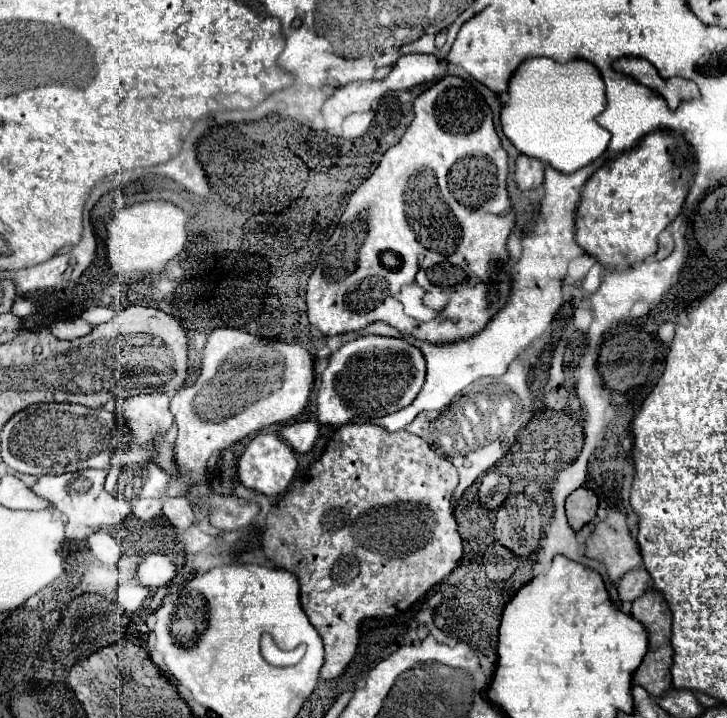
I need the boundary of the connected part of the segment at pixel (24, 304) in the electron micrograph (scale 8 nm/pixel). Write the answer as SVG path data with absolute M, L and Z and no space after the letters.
M18 296L18 300L16 300L14 306L12 306L12 314L20 316L20 318L26 318L26 316L30 316L32 312L36 312L36 304L34 304L30 298Z

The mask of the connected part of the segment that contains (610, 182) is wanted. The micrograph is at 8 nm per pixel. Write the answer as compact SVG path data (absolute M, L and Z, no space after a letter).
M678 132L648 134L636 148L606 162L590 176L576 210L576 242L608 268L628 268L654 256L658 234L680 214L694 174L694 152Z

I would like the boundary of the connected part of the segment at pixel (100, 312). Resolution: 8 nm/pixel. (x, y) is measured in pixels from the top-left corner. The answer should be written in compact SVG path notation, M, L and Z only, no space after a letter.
M104 306L88 308L88 310L82 314L82 318L84 318L86 322L94 324L94 326L104 324L104 322L110 322L114 316L116 316L116 310L112 310L112 308L104 308Z

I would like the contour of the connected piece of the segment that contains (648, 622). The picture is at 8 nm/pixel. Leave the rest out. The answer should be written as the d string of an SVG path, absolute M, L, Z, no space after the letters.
M648 588L640 598L636 598L630 612L632 612L632 616L636 620L640 620L646 626L648 636L650 636L648 654L644 656L640 668L636 670L634 682L640 684L640 686L644 686L652 696L662 696L672 686L672 676L670 676L672 656L674 656L672 644L670 644L670 636L672 636L672 612L670 612L664 596L658 590L654 590L654 588Z

